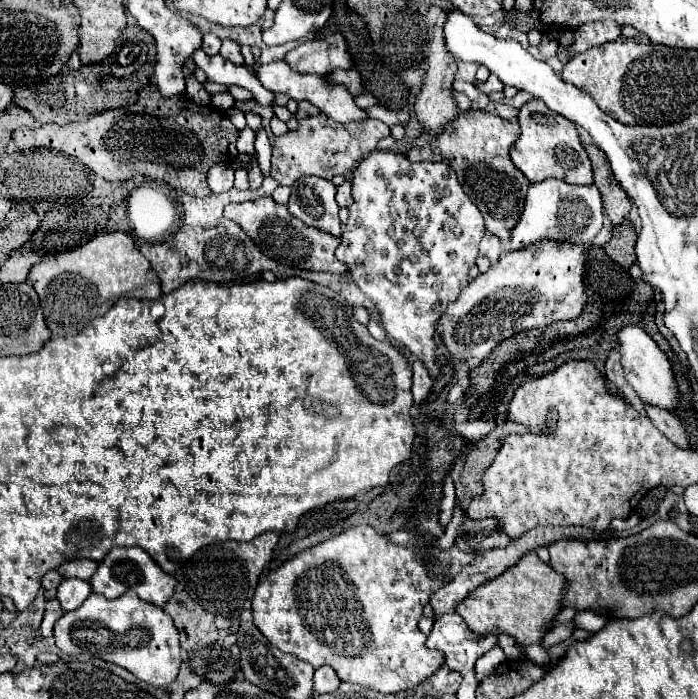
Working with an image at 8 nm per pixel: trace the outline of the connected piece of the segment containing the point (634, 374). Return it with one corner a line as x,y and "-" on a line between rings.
626,325
618,333
618,347
622,353
622,369
628,379
628,383
634,387
638,397
648,403
656,405
660,409
676,411
680,403
680,393
678,393
678,383
670,365
670,359
666,353
652,341
652,337
640,327
640,325

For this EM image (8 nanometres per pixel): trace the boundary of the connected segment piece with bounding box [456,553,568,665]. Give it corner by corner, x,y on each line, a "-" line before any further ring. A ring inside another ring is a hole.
528,553
510,571
502,573
494,581
480,585
470,593
458,607
456,613
464,617
474,633
480,635
510,635
518,645
524,647
526,659
536,665
550,663
546,649
542,647
542,637
552,627
556,615
562,611
562,593
566,589
566,577
556,573
550,565
538,559
536,553

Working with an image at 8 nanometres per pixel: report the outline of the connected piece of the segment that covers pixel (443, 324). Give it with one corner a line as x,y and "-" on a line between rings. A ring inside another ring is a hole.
552,239
536,241
534,245
516,249
516,251
504,251
500,259
486,271
480,273
476,279
472,279
460,293
460,297
448,305
446,313
438,321
438,329
442,331
440,337
444,345
450,349
452,355
458,359
484,359
490,355
490,351
502,343
504,339
528,331
534,327
546,327
556,321
576,319
584,309
588,295
584,287
584,265
586,265
586,245
574,245
574,243
560,243

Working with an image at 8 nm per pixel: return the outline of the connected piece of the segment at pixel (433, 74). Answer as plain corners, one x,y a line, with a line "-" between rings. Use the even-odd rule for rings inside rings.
446,11
440,13
438,21
436,21
436,29
434,29
434,37
432,37
432,43
430,43
430,55
428,55
428,71
426,71
426,83
422,87
422,91
418,93
416,97
416,117
418,121
422,121
424,129
430,133
430,135
436,135
444,123
452,121
458,113
458,105
456,105
456,99
452,95
452,81
454,81
454,75
456,75
456,59
452,57
452,53
446,49
446,41
444,41
444,23
446,23

